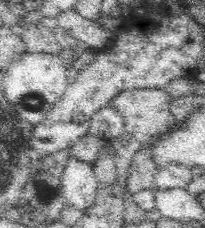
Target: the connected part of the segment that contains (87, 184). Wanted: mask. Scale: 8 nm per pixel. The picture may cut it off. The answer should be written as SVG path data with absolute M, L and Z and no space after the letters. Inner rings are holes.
M70 153L67 166L61 174L61 182L62 195L65 196L68 204L81 212L93 206L99 181L91 163Z

